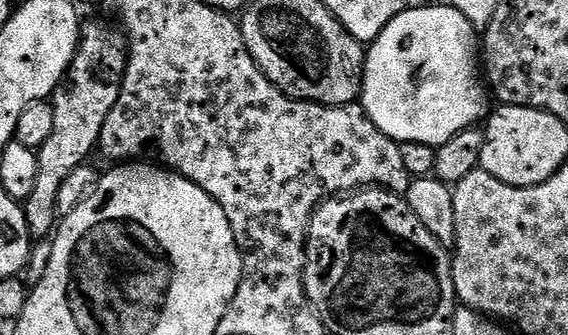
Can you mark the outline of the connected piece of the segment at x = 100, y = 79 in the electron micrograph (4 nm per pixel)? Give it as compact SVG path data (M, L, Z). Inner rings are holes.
M86 22L81 29L81 42L73 55L67 73L61 84L53 90L51 102L55 113L51 137L36 148L39 169L35 176L35 186L31 197L23 201L25 220L30 236L34 240L48 240L59 226L57 202L63 181L76 167L90 162L89 154L98 150L103 133L103 125L119 101L119 93L125 76L127 40L120 26L109 23Z

